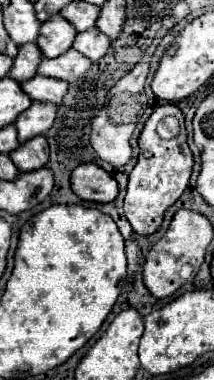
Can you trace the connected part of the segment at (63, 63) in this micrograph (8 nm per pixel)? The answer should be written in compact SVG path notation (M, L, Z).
M70 49L68 53L64 53L56 59L42 59L38 65L38 73L44 77L74 83L80 77L84 77L84 73L90 69L90 65L92 65L92 61L88 61L88 57L84 57L76 49Z

